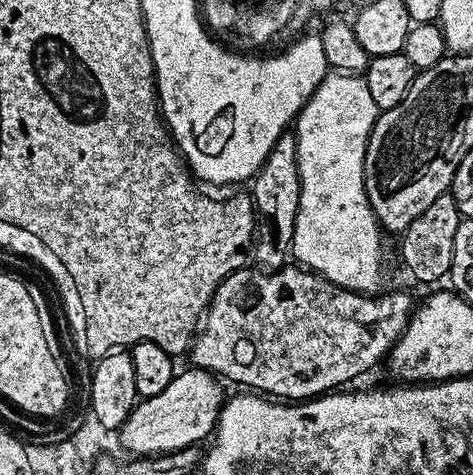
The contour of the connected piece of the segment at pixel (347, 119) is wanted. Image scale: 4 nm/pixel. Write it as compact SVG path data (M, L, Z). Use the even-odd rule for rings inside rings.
M334 70L332 73L326 75L325 80L315 89L315 93L305 103L305 108L301 110L301 114L298 115L295 120L301 192L299 193L298 215L295 221L294 239L291 250L292 258L297 258L294 260L296 260L300 266L310 271L316 271L318 275L325 278L326 283L333 283L336 287L342 287L348 291L355 291L358 293L380 292L382 290L382 288L380 289L381 278L385 275L385 243L381 240L383 228L381 224L377 222L377 218L371 209L369 198L365 192L365 154L367 153L367 141L369 140L370 133L373 132L373 126L377 124L378 114L379 112L375 105L375 101L371 101L369 90L362 76L360 74L348 74L344 71Z

